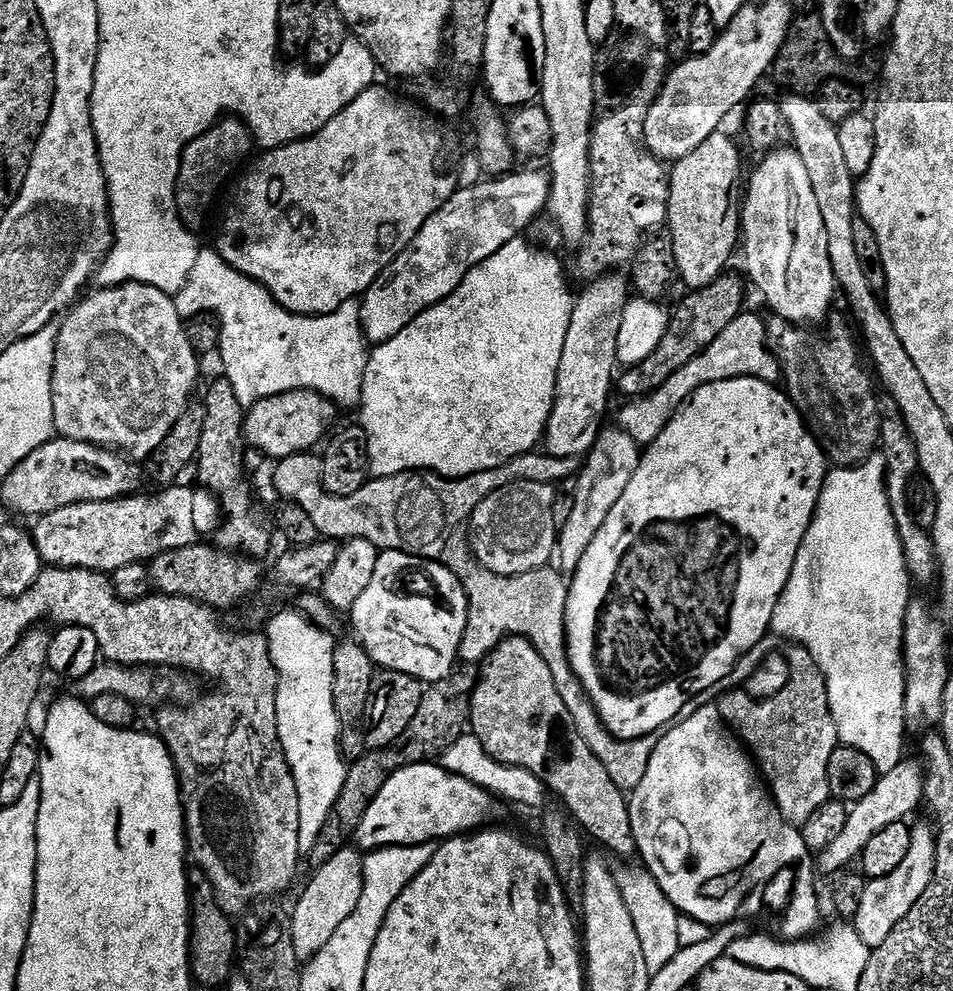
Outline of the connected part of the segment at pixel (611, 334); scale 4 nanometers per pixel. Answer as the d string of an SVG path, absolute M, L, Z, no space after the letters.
M605 274L585 288L572 305L570 330L566 330L566 346L562 346L562 362L556 375L556 401L542 437L543 451L554 458L580 458L595 446L608 395L614 392L612 368L617 367L618 330L630 299L630 284L620 274Z

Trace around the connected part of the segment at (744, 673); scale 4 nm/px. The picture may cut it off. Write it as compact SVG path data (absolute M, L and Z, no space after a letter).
M772 634L759 640L732 667L732 675L724 679L723 687L725 692L714 700L714 704L724 717L725 725L735 729L739 739L750 749L780 813L791 824L803 826L810 818L810 814L814 814L814 810L818 810L818 806L822 806L830 798L830 754L834 754L834 750L840 744L840 735L830 710L828 687L822 670L801 644L781 640L779 636Z

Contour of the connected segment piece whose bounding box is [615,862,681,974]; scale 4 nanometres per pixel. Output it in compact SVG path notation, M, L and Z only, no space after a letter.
M628 862L621 864L624 865L615 869L618 890L622 890L622 902L626 902L626 910L630 910L634 918L634 930L638 930L638 942L642 942L646 970L653 974L662 970L681 948L678 942L678 918L681 913L676 911L670 898L666 898L662 886L658 886L658 882L649 874L647 868L631 868L628 865L631 863Z

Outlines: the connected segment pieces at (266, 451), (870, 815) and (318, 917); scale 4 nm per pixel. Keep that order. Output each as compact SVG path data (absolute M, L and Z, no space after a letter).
M305 388L283 392L260 400L247 409L243 437L251 447L253 444L262 455L273 456L273 461L276 462L285 460L287 456L308 454L313 451L312 447L316 443L319 445L325 439L324 431L328 428L331 410L333 411L329 401L316 392Z
M906 758L898 766L887 769L876 781L875 788L849 809L845 829L838 834L826 850L817 853L815 869L825 876L831 876L838 869L849 867L864 852L870 838L886 826L903 823L908 816L923 803L924 771L923 765L916 759Z
M352 846L334 853L313 874L312 881L305 886L304 893L296 904L296 909L291 909L290 912L294 953L300 962L313 960L322 946L326 946L326 942L334 938L338 926L342 926L342 922L346 922L346 918L350 918L350 914L358 906L358 898L362 896L363 889L364 862L361 853Z

